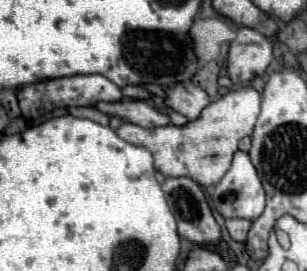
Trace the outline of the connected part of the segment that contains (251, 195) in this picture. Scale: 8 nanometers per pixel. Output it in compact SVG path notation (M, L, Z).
M235 152L229 172L213 188L213 206L223 218L255 220L265 208L265 192L249 154Z

